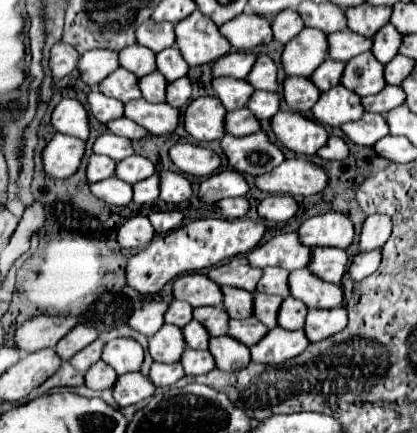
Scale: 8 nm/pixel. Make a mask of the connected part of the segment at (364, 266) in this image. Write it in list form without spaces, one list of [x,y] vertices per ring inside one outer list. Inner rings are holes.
[[[370,250],[370,252],[366,252],[366,254],[358,252],[358,254],[352,258],[348,272],[350,272],[350,276],[352,276],[356,282],[360,282],[360,280],[364,280],[366,276],[370,276],[370,274],[374,274],[374,272],[378,270],[380,260],[382,260],[382,250]]]

